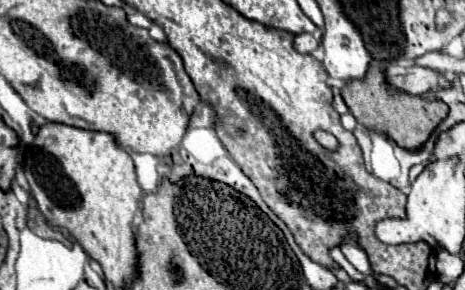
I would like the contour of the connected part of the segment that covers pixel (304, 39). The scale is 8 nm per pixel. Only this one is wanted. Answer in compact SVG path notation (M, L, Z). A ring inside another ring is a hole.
M300 34L300 36L294 40L294 46L296 46L298 52L310 54L310 52L314 52L314 50L320 46L320 40L318 40L316 36L312 36L312 34Z

